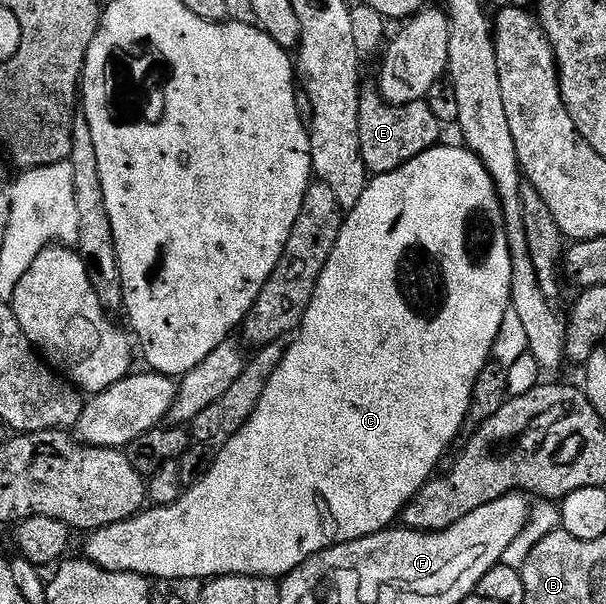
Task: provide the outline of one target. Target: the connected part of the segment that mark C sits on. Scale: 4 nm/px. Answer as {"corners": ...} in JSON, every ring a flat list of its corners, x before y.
{"corners":[[458,145,434,146,401,168,388,174,374,175,368,181,359,203,352,210,346,211,337,244,317,280,309,308,297,333,290,339,281,364,277,364,277,372,269,376,269,384,265,384,261,400,257,400,253,416,249,416,247,423,222,443,223,451,214,455,207,473,190,488,184,489,173,504,144,508,129,520,90,531,86,535,85,558,88,562,109,572,141,574,148,580,210,580,231,578,235,574,242,578,282,580,314,554,320,554,322,550,337,544,379,534,400,521,406,506,438,471,435,469,443,453,454,444,455,437,460,437,463,422,471,407,477,376,481,376,483,369,492,361,491,349,497,340,497,331,501,329,501,320,505,320,505,312,511,304,513,264,507,239,507,221,503,219,503,205,499,203,497,188,481,160,466,145]]}

